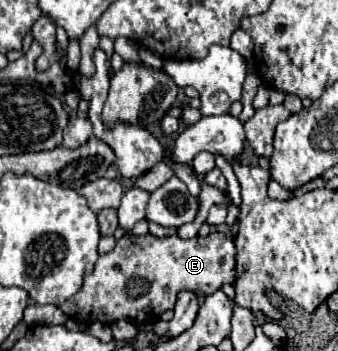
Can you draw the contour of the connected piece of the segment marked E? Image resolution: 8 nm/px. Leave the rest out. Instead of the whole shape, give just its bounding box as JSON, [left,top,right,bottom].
[63,232,235,324]

